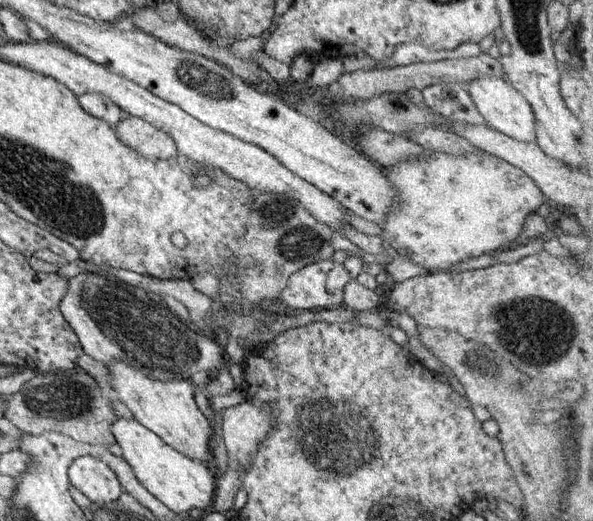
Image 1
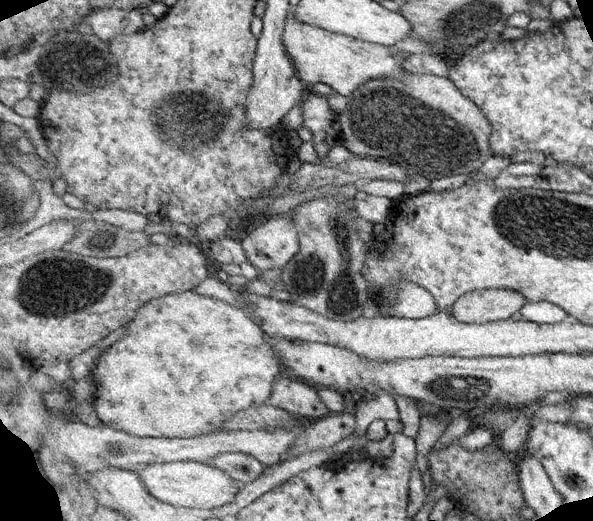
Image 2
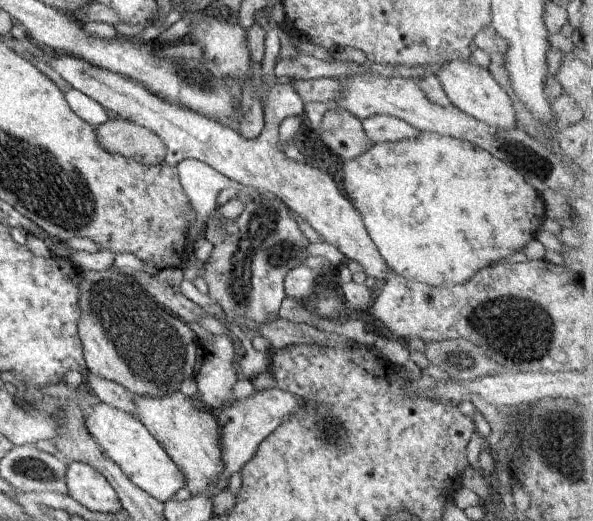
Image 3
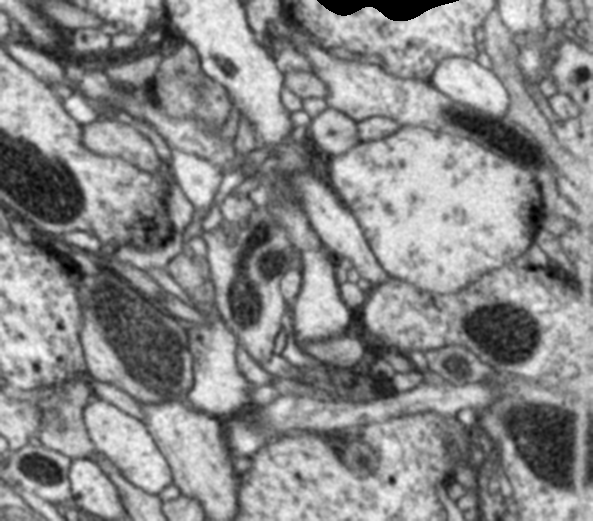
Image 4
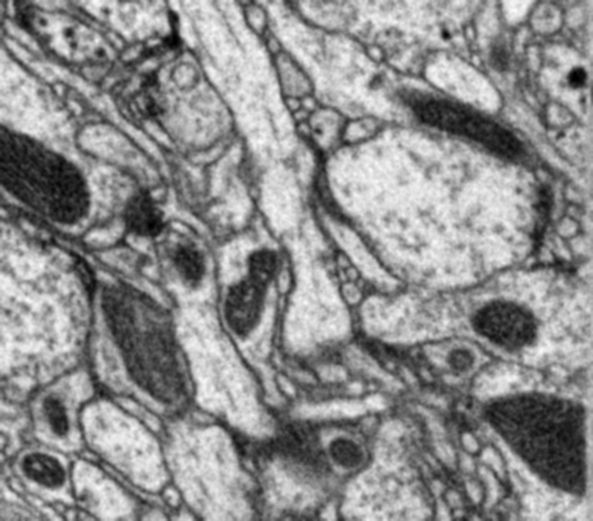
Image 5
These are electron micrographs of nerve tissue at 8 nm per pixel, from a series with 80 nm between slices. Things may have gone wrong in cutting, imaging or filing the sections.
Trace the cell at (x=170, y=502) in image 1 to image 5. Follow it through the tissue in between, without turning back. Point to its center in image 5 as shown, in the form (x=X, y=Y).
(x=115, y=436)

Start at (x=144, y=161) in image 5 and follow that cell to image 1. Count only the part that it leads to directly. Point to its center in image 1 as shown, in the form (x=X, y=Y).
(x=150, y=143)

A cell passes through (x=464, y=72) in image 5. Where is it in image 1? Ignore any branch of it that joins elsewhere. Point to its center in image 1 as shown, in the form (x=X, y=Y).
(x=505, y=108)

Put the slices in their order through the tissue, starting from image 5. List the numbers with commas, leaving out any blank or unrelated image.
5, 4, 3, 2, 1

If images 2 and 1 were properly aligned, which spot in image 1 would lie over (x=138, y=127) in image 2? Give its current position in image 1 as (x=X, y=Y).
(x=382, y=452)

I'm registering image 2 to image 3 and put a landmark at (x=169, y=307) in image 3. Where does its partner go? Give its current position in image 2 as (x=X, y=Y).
(x=388, y=165)

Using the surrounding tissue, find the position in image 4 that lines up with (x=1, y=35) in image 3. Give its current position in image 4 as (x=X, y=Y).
(x=1, y=42)

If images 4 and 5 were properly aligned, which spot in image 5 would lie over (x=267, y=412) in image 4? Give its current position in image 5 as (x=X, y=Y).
(x=264, y=410)

